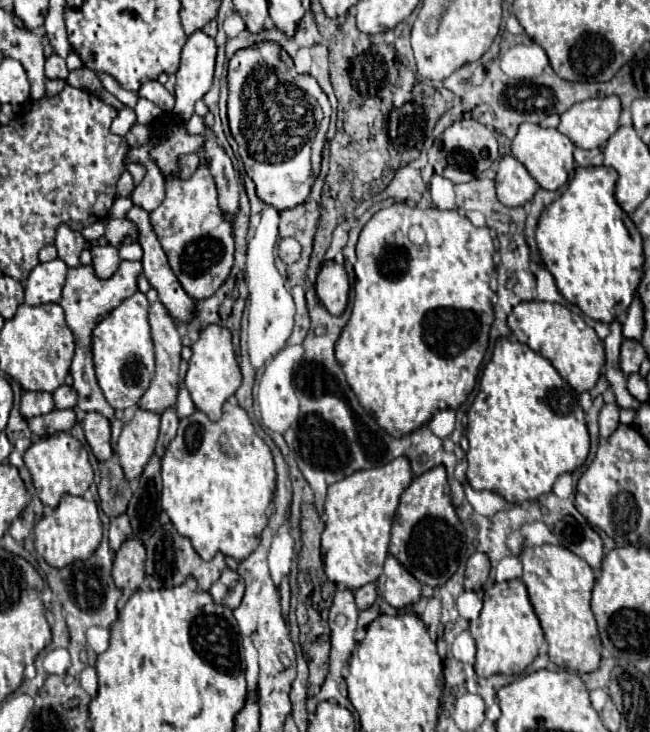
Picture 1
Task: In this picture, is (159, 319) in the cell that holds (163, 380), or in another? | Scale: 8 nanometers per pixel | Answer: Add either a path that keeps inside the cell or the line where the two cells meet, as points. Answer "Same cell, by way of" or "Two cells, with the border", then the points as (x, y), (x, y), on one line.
Same cell, by way of (161, 353)

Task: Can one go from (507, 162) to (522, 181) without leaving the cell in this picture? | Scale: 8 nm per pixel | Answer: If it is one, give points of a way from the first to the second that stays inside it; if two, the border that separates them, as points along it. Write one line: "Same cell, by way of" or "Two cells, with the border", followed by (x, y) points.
Same cell, by way of (514, 183), (524, 183)

